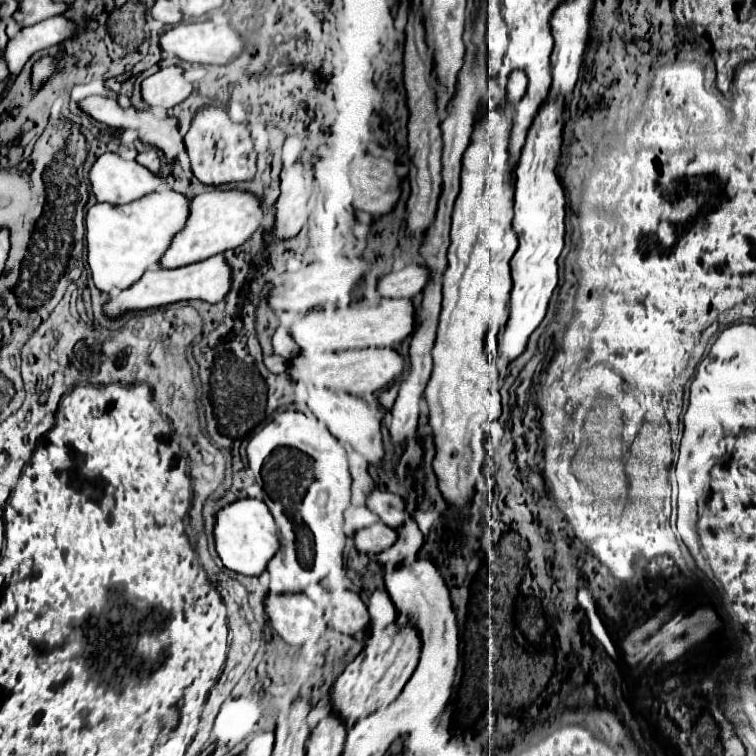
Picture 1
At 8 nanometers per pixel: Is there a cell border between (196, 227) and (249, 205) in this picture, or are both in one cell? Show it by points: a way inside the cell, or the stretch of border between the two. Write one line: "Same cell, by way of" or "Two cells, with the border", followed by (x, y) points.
Same cell, by way of (222, 217)

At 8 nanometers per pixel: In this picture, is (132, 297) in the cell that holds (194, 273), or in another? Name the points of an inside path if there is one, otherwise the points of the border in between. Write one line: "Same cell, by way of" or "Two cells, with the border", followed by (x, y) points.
Same cell, by way of (165, 287)

